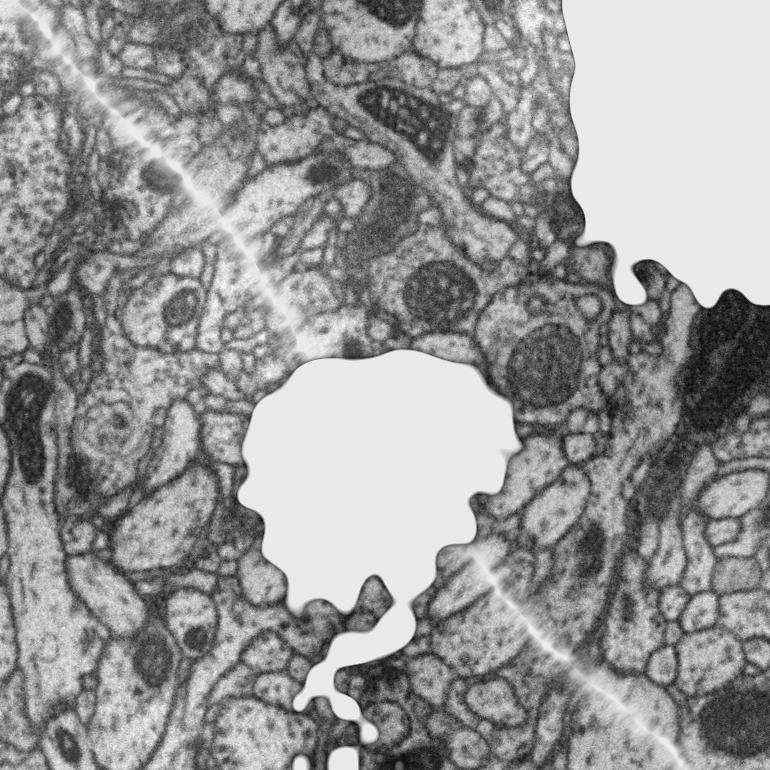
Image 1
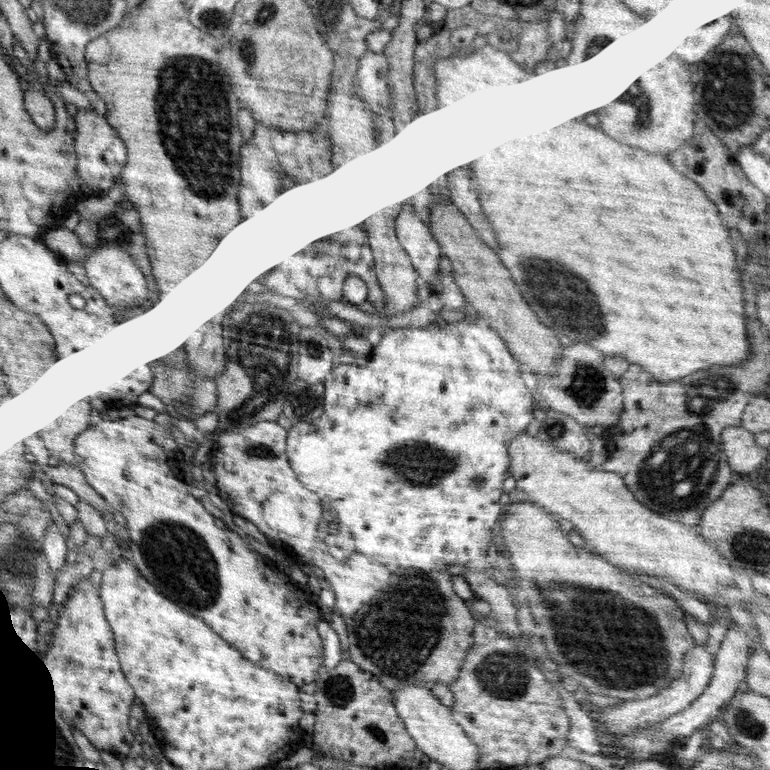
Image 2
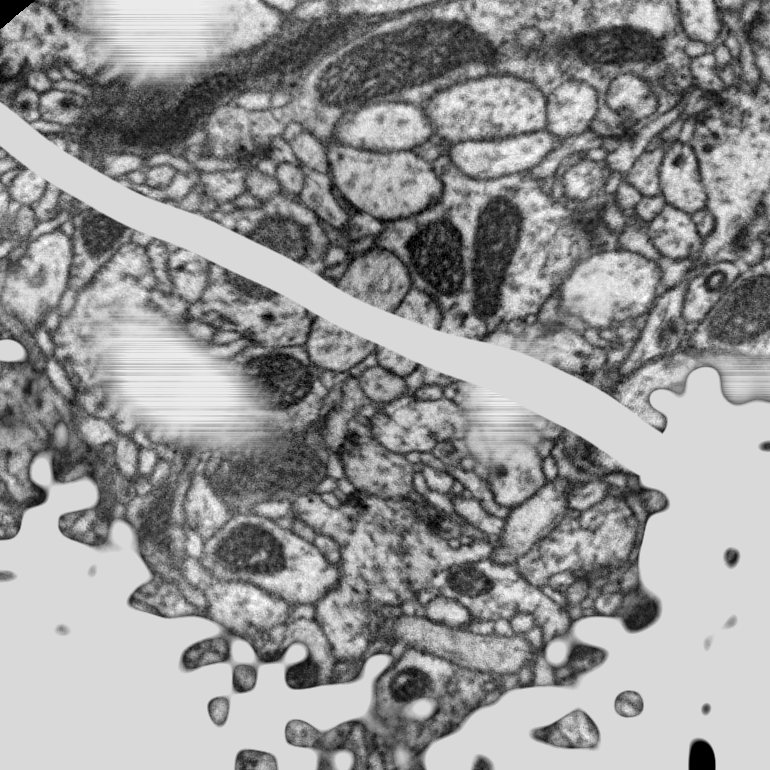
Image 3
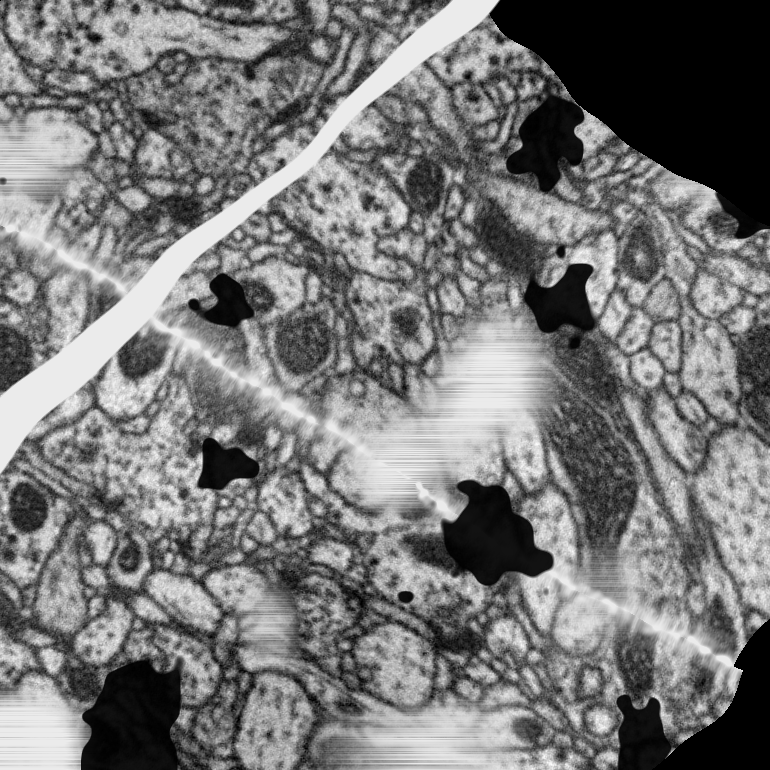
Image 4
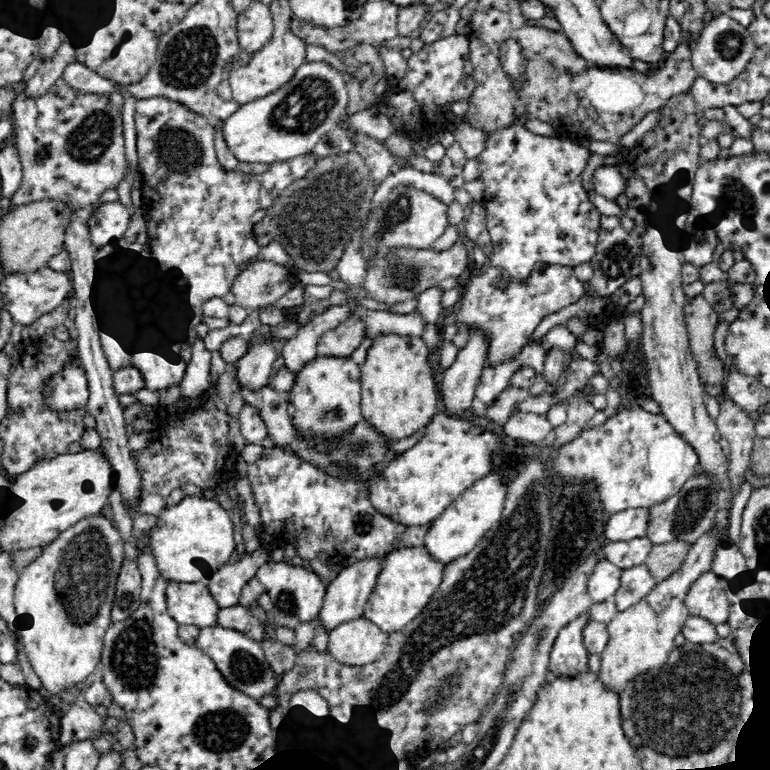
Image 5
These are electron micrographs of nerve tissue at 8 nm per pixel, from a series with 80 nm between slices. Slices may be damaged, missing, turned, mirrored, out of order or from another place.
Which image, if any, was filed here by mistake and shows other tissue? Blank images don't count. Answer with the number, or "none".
2

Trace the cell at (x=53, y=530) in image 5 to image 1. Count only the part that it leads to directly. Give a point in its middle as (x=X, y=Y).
(x=158, y=534)

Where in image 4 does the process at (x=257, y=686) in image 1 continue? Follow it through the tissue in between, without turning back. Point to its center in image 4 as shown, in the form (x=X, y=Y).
(x=510, y=726)

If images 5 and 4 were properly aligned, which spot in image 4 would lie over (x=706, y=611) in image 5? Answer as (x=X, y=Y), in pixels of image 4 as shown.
(x=726, y=304)

